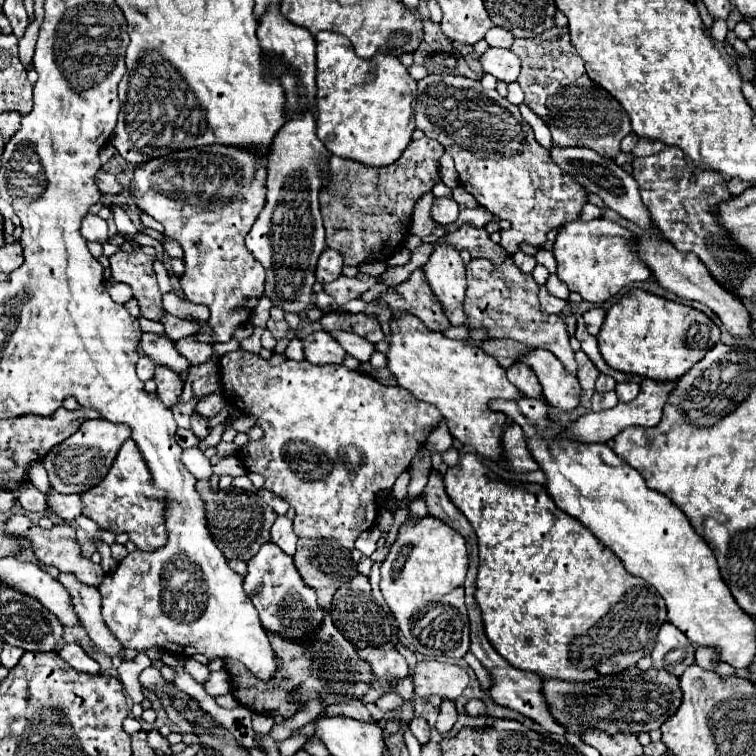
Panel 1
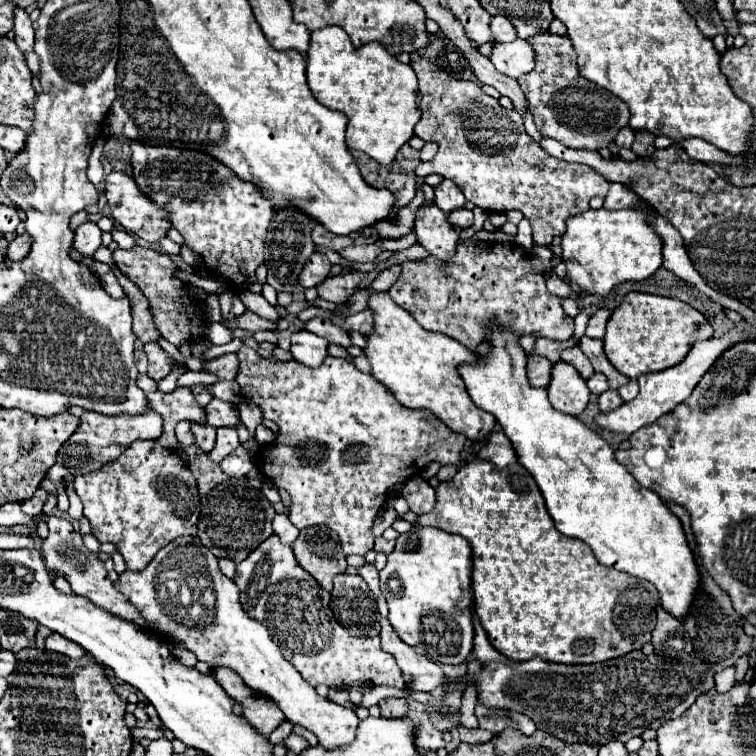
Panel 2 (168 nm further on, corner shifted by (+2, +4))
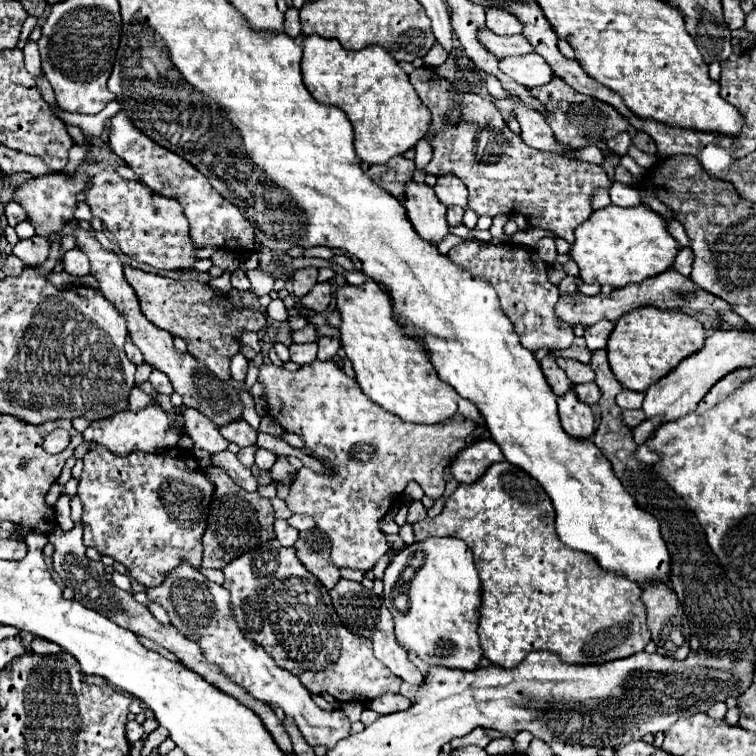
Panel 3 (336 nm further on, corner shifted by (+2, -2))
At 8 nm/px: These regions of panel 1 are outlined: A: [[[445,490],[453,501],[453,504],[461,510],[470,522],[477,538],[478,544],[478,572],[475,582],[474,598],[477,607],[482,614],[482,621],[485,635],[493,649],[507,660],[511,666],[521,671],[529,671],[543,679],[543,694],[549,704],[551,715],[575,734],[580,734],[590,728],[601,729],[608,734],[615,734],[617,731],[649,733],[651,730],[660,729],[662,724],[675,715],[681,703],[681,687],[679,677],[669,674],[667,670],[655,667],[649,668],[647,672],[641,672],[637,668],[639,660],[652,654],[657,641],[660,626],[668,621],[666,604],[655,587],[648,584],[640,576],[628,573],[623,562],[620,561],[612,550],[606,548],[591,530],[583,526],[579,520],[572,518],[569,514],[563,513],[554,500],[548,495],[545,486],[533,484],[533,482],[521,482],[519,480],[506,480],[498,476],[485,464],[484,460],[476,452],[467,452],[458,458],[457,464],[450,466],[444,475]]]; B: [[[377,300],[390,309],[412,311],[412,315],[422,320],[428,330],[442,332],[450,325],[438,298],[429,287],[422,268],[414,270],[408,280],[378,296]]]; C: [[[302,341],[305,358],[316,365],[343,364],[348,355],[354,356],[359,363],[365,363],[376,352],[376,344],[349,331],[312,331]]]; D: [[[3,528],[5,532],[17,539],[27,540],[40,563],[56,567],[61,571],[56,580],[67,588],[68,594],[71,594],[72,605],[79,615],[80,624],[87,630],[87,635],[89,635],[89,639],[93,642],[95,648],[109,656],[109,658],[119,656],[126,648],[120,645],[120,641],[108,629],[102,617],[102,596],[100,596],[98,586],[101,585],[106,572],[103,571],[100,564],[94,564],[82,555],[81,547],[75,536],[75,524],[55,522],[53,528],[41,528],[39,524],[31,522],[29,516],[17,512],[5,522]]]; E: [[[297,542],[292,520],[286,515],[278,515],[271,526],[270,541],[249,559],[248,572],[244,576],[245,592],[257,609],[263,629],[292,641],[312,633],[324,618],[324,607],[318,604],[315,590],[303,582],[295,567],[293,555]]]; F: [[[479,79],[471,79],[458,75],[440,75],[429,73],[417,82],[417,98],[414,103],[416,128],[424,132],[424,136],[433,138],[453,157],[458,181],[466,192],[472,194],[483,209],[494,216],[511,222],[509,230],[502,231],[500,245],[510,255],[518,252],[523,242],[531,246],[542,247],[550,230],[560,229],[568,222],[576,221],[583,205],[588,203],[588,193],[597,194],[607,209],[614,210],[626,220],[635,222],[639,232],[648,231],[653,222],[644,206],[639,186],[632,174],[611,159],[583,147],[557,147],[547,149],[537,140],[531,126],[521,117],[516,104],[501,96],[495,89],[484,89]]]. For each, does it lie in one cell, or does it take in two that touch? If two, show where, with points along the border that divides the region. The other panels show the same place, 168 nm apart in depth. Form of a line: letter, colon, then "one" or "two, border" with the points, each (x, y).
A: two, border (636, 665), (600, 678), (594, 678), (590, 681), (567, 681), (562, 678), (543, 679)
B: one
C: two, border (330, 332), (332, 337), (348, 354)
D: two, border (61, 573), (71, 572), (81, 581), (97, 587)
E: two, border (269, 541), (272, 541), (285, 552), (292, 555)
F: two, border (549, 149), (549, 157), (588, 192)

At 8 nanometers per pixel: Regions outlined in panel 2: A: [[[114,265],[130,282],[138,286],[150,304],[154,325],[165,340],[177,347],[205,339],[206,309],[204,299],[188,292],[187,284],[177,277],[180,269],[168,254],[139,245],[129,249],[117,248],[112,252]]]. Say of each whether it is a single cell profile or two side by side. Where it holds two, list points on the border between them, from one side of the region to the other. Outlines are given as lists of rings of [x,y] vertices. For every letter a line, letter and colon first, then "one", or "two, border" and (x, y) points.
A: one

